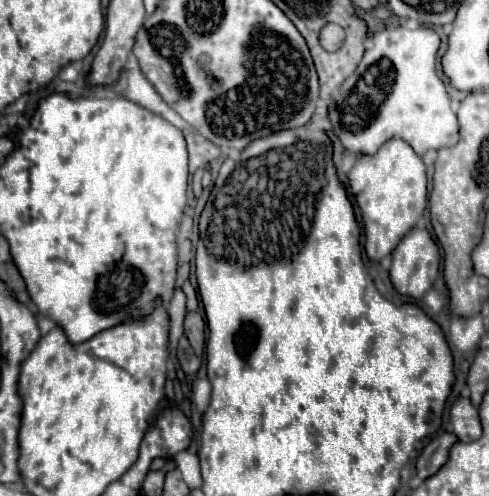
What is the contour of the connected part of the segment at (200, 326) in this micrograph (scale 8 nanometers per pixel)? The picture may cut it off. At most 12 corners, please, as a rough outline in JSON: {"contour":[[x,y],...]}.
{"contour":[[187,312],[185,336],[201,358],[205,350],[205,322]]}

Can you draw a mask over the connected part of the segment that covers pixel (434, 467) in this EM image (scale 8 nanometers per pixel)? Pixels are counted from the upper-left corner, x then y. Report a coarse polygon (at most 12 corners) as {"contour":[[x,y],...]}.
{"contour":[[453,432],[435,436],[417,458],[417,476],[433,476],[457,442]]}

